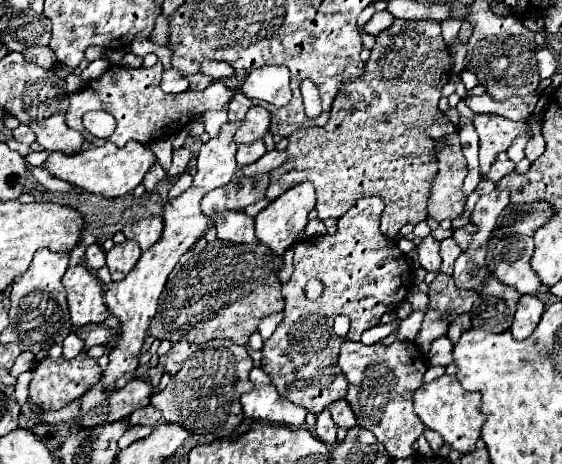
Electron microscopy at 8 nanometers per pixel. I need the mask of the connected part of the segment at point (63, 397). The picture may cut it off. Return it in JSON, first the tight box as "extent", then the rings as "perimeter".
{"extent":[29,350,101,412],"perimeter":[[[83,350],[73,360],[45,358],[33,370],[33,380],[29,384],[29,402],[39,404],[45,412],[59,410],[59,408],[67,406],[69,402],[77,400],[85,390],[89,390],[93,386],[93,382],[99,382],[99,378],[101,378],[101,366],[93,358],[87,356],[87,350]]]}

